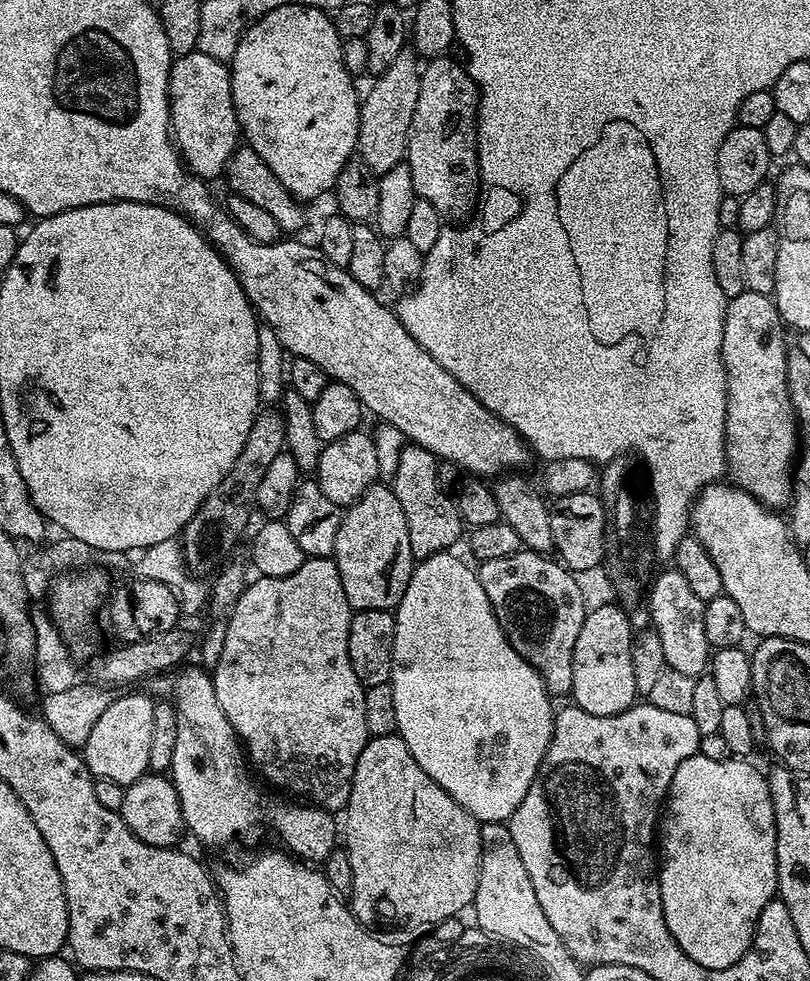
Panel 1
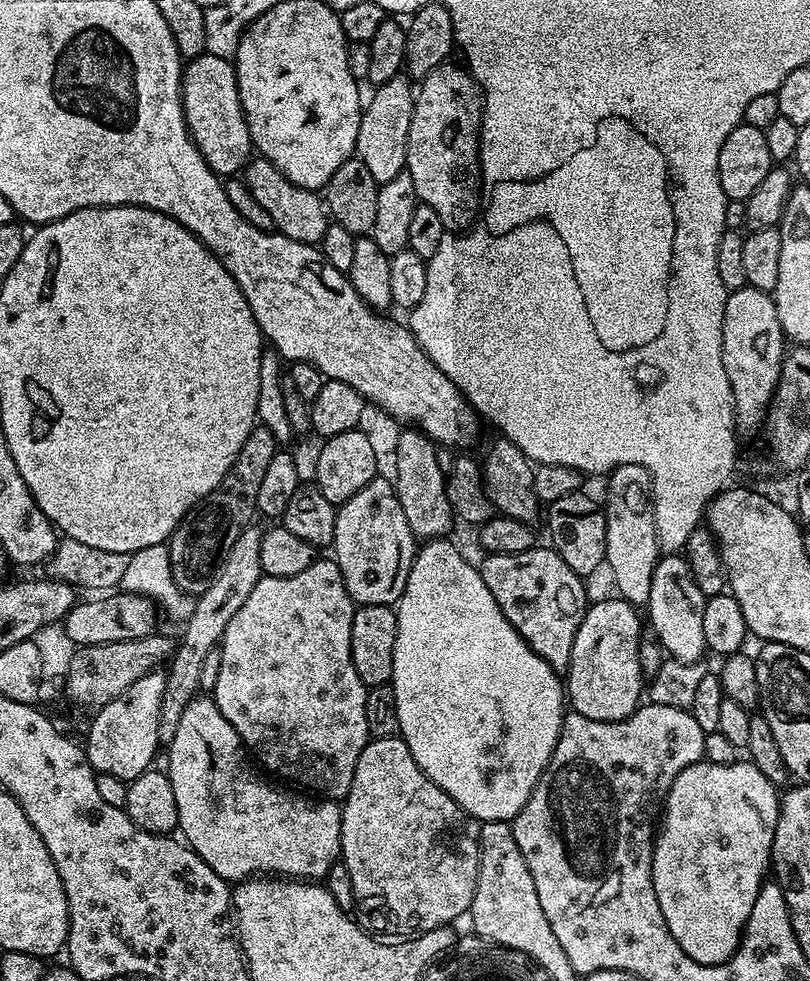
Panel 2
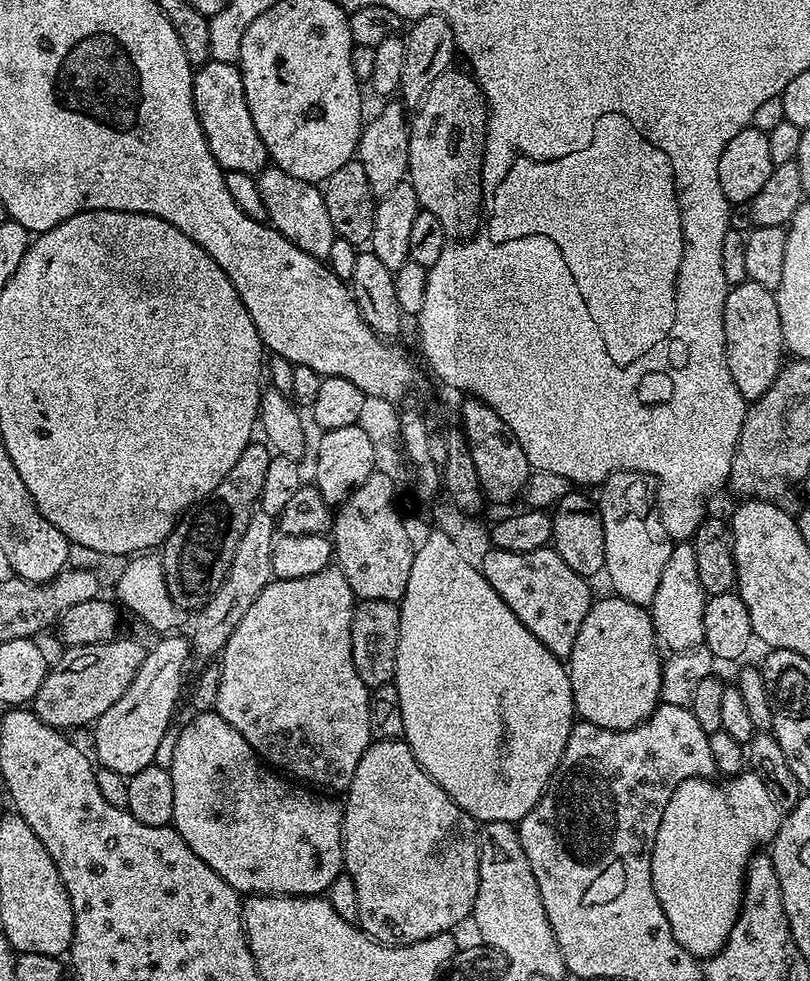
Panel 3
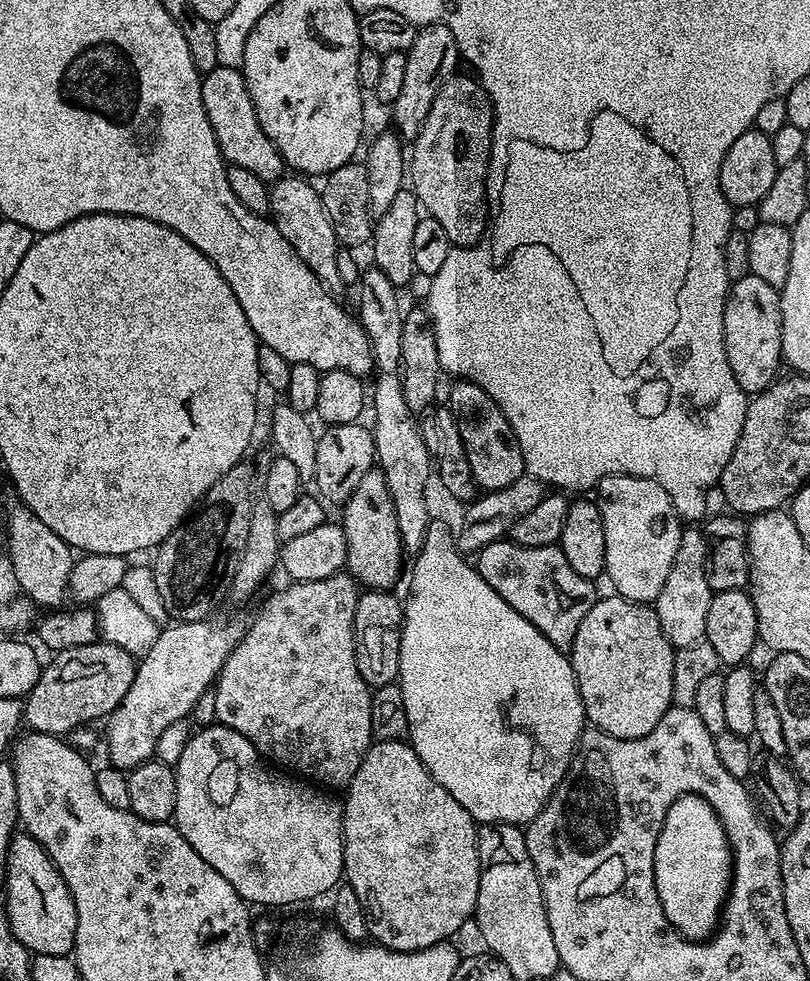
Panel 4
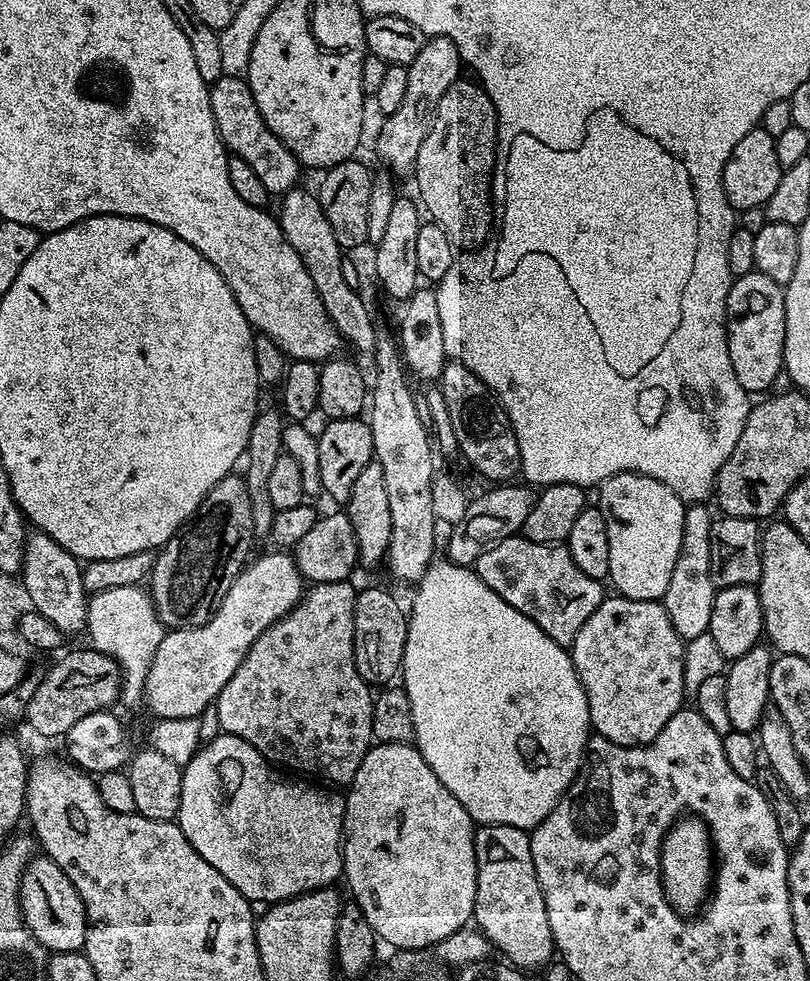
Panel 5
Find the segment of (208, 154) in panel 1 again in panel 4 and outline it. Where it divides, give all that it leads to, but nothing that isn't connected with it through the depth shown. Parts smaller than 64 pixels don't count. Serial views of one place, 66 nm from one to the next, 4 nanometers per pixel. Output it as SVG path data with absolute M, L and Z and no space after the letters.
M218 67L207 73L202 80L202 106L206 106L206 118L210 118L210 126L214 126L220 153L229 165L243 166L269 182L275 182L285 175L286 165L282 154L278 154L278 146L266 138L266 130L262 130L258 122L256 107L246 90L241 69Z

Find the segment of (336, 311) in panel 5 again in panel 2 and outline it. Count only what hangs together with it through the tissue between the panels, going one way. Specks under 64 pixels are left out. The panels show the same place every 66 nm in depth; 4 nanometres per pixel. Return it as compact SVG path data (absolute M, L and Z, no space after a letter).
M263 158L249 160L247 168L242 173L242 179L254 202L258 202L258 206L262 206L266 214L270 214L273 225L280 233L286 238L294 238L294 242L319 245L320 239L328 229L330 217L323 199L313 189L290 182L286 174L282 174L270 161Z

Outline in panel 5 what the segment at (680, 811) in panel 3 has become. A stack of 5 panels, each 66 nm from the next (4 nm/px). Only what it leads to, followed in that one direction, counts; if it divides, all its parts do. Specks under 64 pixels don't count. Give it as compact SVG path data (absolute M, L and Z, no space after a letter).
M681 818L664 835L664 848L660 851L660 877L664 883L664 893L675 912L696 914L703 909L714 883L714 852L708 835L708 826L699 818Z

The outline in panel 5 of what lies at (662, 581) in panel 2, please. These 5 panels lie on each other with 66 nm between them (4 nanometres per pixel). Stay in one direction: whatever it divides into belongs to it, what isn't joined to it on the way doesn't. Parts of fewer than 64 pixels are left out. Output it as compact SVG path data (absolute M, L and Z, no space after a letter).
M707 503L689 504L685 510L685 525L682 529L681 550L678 552L674 572L670 584L662 599L666 614L670 614L670 622L674 630L684 640L698 638L710 626L710 610L714 606L714 598L718 591L710 578L710 530L714 519L708 513Z

